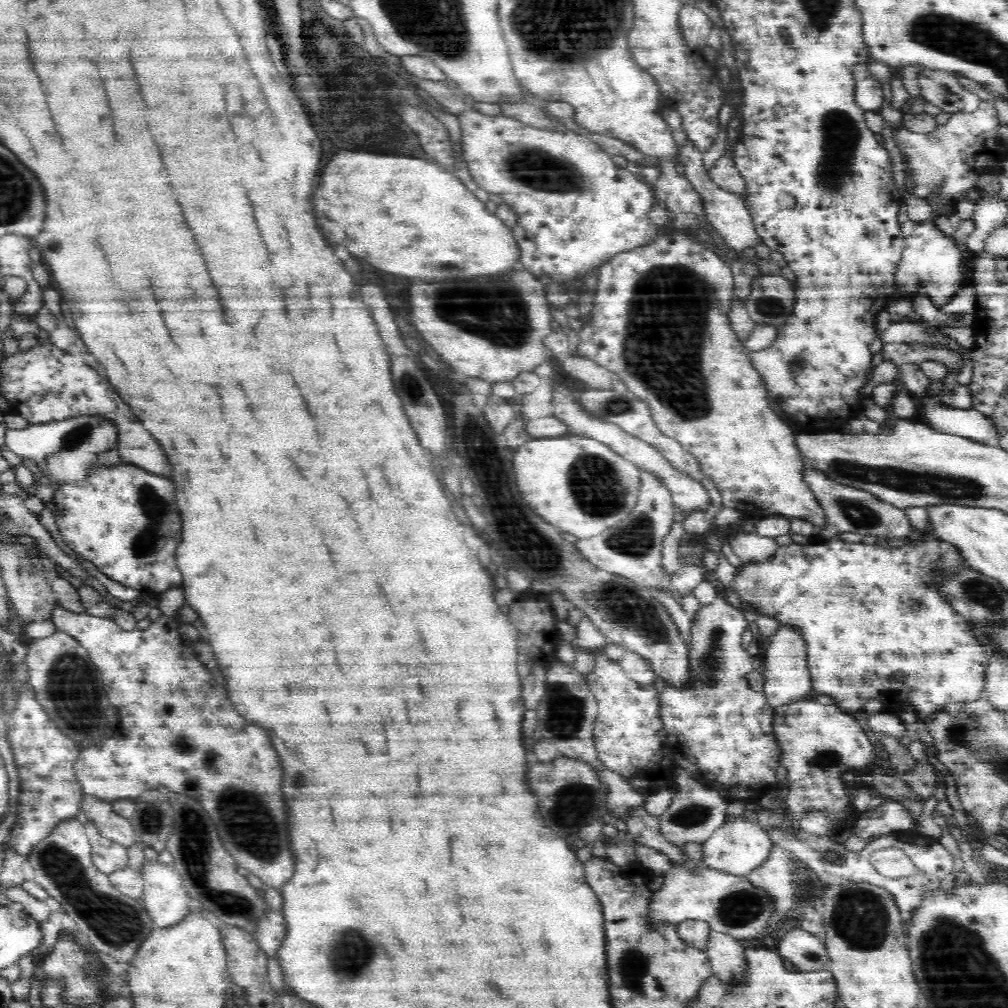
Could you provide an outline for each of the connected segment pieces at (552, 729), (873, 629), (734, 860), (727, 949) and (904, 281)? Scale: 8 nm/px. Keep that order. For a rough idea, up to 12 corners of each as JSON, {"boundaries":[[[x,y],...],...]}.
{"boundaries":[[[562,657],[546,670],[539,729],[564,756],[602,769],[599,711],[586,676]],[[952,545],[779,547],[733,581],[812,688],[923,721],[992,658],[920,572]],[[742,816],[705,841],[705,866],[745,876],[771,848],[764,828]],[[709,929],[714,975],[732,980],[744,964],[740,939]],[[935,223],[901,225],[894,272],[905,294],[948,306],[968,274]]]}

